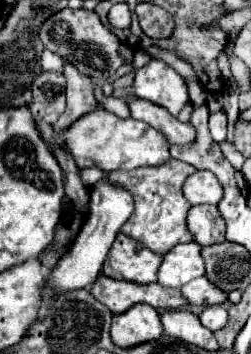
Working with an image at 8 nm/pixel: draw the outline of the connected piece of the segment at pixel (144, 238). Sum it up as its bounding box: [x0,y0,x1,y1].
[109,158,195,254]

